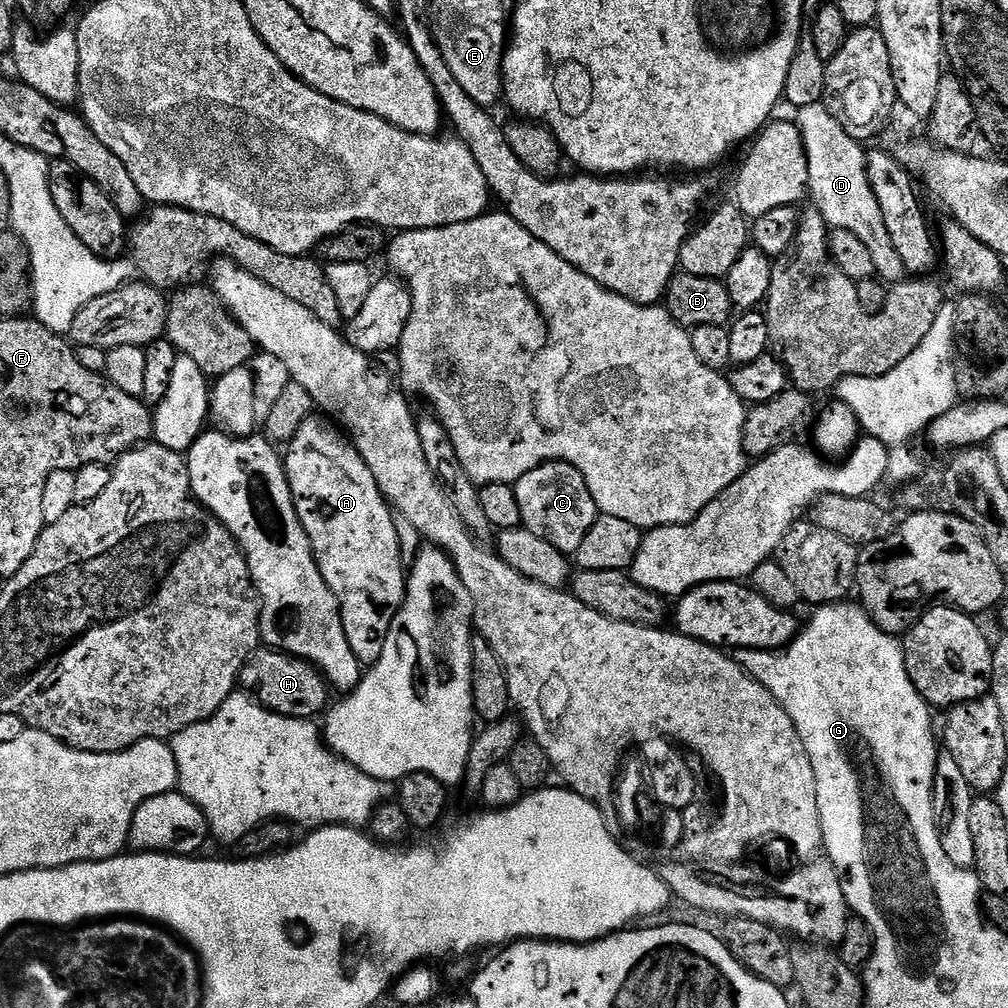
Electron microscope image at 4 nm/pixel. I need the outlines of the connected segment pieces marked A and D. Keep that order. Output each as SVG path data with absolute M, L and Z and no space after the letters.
M316 414L306 418L286 446L282 459L298 518L316 555L316 565L340 607L346 642L350 642L350 650L354 650L361 665L376 664L378 658L382 658L386 634L390 634L390 626L404 605L408 589L406 564L404 568L404 556L400 553L400 532L396 529L397 517L378 490L378 482L374 482L374 474L370 474L370 466L366 466L362 454L358 454L352 441L331 419Z
M823 103L806 106L795 113L794 123L802 134L802 142L806 162L808 163L808 191L807 195L812 196L815 211L820 213L820 217L828 225L829 229L845 228L850 230L858 238L862 238L863 245L870 252L870 259L874 262L876 276L879 277L885 285L896 286L905 279L906 271L902 259L898 256L894 248L894 242L891 241L890 234L887 232L887 224L883 221L882 208L878 206L878 199L874 196L874 190L871 189L870 178L867 177L867 162L865 160L866 152L861 141L855 140L830 114L830 110L824 107Z

